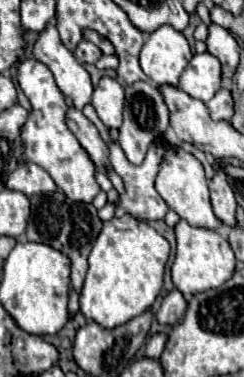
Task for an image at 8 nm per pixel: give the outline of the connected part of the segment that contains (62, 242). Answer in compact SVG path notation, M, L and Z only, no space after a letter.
M61 190L51 194L35 194L31 196L31 218L27 224L27 238L31 242L43 242L59 252L63 252L71 260L71 284L79 292L87 272L87 258L93 248L93 242L101 230L101 220L97 216L97 208L85 202L73 202L65 198Z

